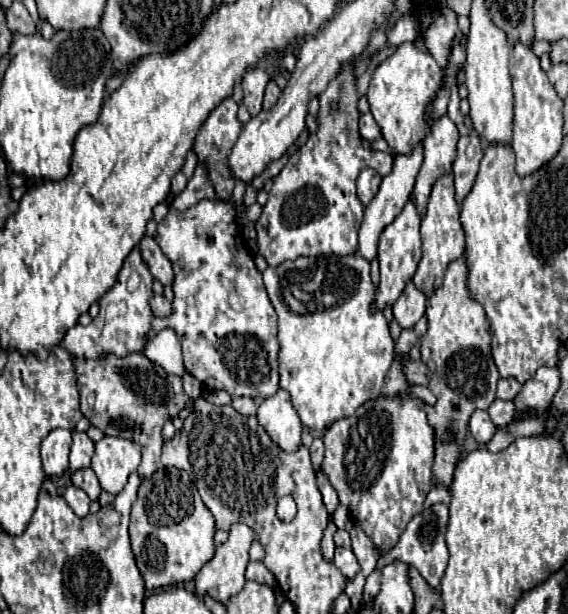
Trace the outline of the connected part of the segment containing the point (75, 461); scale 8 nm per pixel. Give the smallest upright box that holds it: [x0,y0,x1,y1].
[69,431,93,471]

